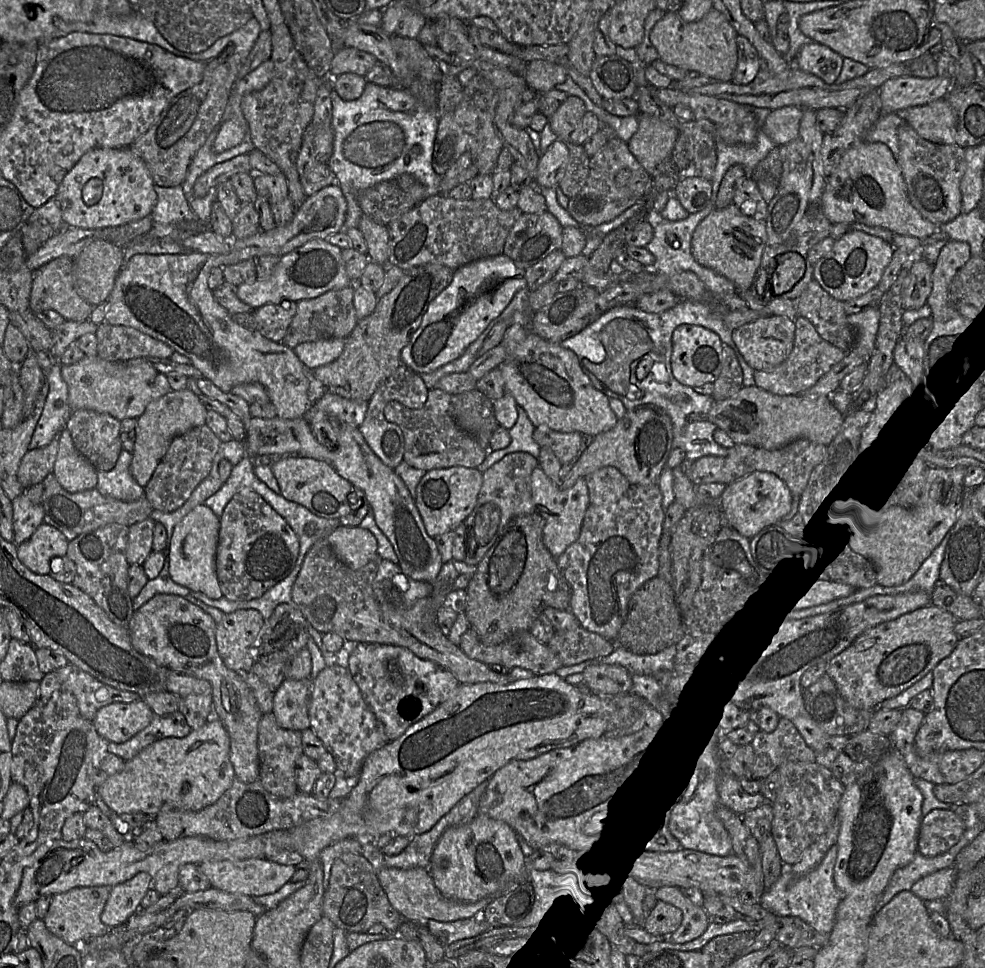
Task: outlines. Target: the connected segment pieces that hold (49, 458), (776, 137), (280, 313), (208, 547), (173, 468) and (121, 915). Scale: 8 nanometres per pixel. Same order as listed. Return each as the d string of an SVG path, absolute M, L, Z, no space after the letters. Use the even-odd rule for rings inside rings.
M60 433L48 445L28 450L23 456L17 472L17 478L24 489L42 483L45 477L53 472Z
M785 106L771 110L762 126L763 132L780 147L798 136L803 110Z
M297 301L264 304L254 309L256 330L270 340L282 342L296 309Z
M201 504L192 509L175 525L169 543L169 575L171 579L191 591L200 591L211 599L223 597L216 572L219 529L220 518L205 504Z
M205 424L173 438L149 483L144 487L143 497L148 500L153 510L170 513L180 508L210 473L220 443L220 439Z
M139 872L131 879L112 886L101 921L109 928L123 924L140 909L140 903L150 888L152 877L147 872Z

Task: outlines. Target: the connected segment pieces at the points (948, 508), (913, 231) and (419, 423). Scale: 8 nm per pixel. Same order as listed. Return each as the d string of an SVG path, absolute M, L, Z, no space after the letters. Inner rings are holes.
M927 468L920 496L912 506L883 509L866 525L848 533L852 549L874 565L878 585L891 587L908 581L951 530L962 504L966 468Z
M855 142L846 150L826 178L822 207L824 215L832 224L860 223L920 240L925 240L938 230L938 226L923 218L911 205L898 162L890 148L880 142Z
M433 388L420 409L409 409L396 400L386 404L384 416L401 428L404 436L403 461L409 466L425 471L454 466L477 468L486 458L489 449L483 448L472 435L461 429L452 417L451 399L451 394Z

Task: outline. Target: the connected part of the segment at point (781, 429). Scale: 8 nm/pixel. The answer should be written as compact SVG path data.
M756 385L744 386L734 397L714 402L707 414L707 420L724 430L736 444L767 450L783 448L799 438L828 446L840 432L844 419L845 416L836 409L830 396L780 396Z

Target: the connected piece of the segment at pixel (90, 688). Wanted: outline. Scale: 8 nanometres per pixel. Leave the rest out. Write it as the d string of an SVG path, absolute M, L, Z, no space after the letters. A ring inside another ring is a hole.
M71 664L57 669L56 672L61 683L60 690L74 695L80 715L89 721L95 718L100 708L108 704L131 703L140 699L138 694L108 686Z

